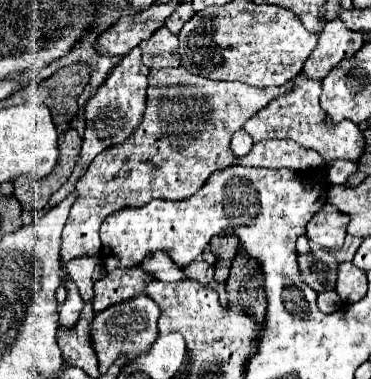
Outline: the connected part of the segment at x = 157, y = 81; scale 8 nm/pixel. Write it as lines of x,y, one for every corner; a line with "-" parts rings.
178,66
150,70
148,82
148,106
136,132
132,132
124,144
110,146
100,152
76,184
80,196
72,206
62,234
62,264
84,254
96,256
100,252
102,244
98,232
106,216
122,208
140,208
152,198
190,198
202,188
212,172
224,170
232,164
292,168
302,172
324,166
324,160
316,150
304,148
294,140
258,142
242,158
235,158
230,150
234,132
274,98
288,94
296,84
294,80
288,80
282,86
256,88
240,82
208,80
188,72
184,66

